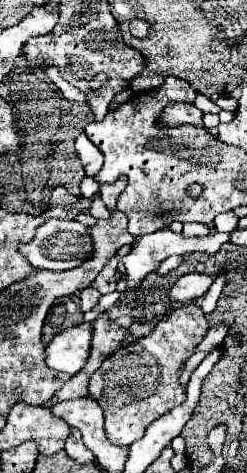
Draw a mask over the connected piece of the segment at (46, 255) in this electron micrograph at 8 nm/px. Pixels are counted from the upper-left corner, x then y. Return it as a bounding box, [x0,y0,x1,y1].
[18,218,92,270]

